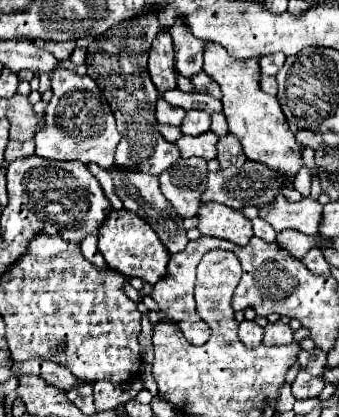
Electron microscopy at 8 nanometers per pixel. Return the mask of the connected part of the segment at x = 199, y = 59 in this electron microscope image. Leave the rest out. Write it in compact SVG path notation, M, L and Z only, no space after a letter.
M177 23L177 27L173 27L171 31L173 37L173 45L175 45L175 63L177 63L177 71L191 79L193 75L203 71L203 49L205 43L197 37L193 37L189 33L187 27L183 27L181 23Z

